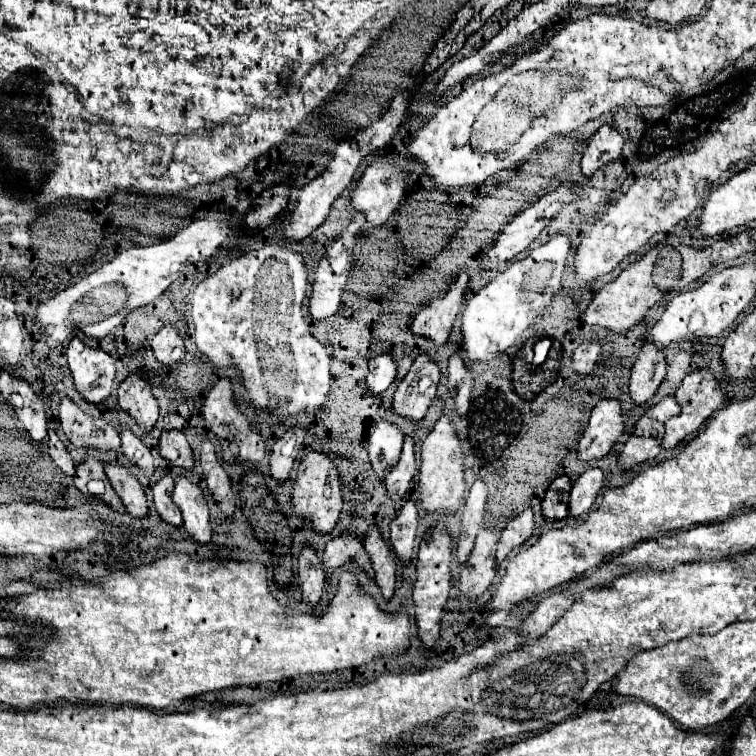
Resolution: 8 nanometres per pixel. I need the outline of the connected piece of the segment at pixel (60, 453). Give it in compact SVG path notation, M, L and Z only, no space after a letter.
M48 427L48 447L50 447L48 449L50 457L64 471L64 475L74 475L74 461L72 461L70 453L68 453L66 445L60 441L58 433L52 427Z

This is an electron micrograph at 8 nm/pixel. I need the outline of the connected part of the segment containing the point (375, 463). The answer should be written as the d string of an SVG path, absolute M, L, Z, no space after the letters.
M378 421L368 439L368 457L378 477L386 477L390 469L398 463L402 453L404 433L386 421Z

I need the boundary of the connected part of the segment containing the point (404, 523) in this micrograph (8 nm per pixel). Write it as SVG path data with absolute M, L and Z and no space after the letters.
M404 501L402 509L396 513L394 521L390 523L390 543L396 555L408 563L414 555L414 541L416 541L416 527L418 527L418 509L416 501Z

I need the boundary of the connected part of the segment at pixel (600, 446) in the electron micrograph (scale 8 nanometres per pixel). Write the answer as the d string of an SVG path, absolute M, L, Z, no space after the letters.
M600 399L592 409L588 427L578 443L580 459L592 461L608 455L622 433L624 433L622 403L618 399Z

